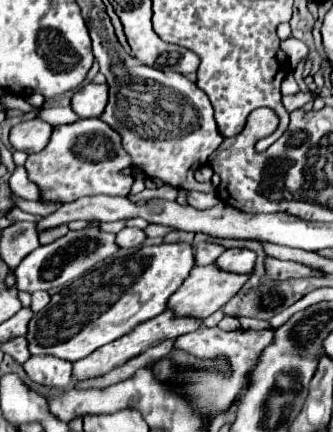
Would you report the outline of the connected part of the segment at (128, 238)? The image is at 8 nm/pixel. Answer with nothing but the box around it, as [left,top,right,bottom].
[117,227,147,247]

